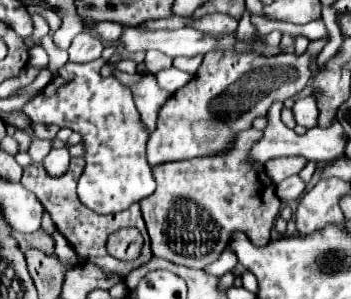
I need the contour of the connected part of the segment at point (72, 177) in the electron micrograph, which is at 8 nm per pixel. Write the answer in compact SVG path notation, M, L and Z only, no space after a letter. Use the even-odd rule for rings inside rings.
M73 157L67 173L63 173L61 177L51 177L51 175L45 171L43 163L31 163L29 167L25 167L21 183L23 183L23 187L27 187L29 191L33 191L33 193L39 197L39 201L41 201L41 203L45 205L45 209L49 211L49 215L51 215L55 227L57 227L59 233L63 233L65 239L73 245L73 249L77 251L77 255L79 255L81 261L91 261L91 263L103 267L105 271L119 273L119 275L125 277L131 269L141 267L141 265L147 263L149 257L151 257L149 237L147 237L147 231L145 231L145 221L143 221L143 217L141 217L141 209L139 209L139 205L131 205L127 211L121 211L121 213L115 213L115 215L99 215L99 213L87 209L87 207L79 201L77 191L75 191L75 189L77 189L77 179L81 177L83 167L85 167L85 159L83 159L83 157ZM121 227L137 227L137 229L141 231L141 235L145 237L143 251L141 251L141 255L139 255L137 259L133 259L133 261L119 261L119 259L115 259L115 257L111 257L111 255L107 253L107 237L109 237L109 233L113 233L115 229L121 229Z

